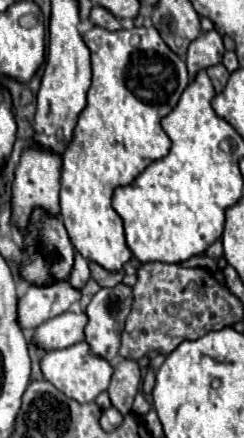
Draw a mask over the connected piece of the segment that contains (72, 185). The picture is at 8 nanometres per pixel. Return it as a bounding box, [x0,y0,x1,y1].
[60,26,190,272]

